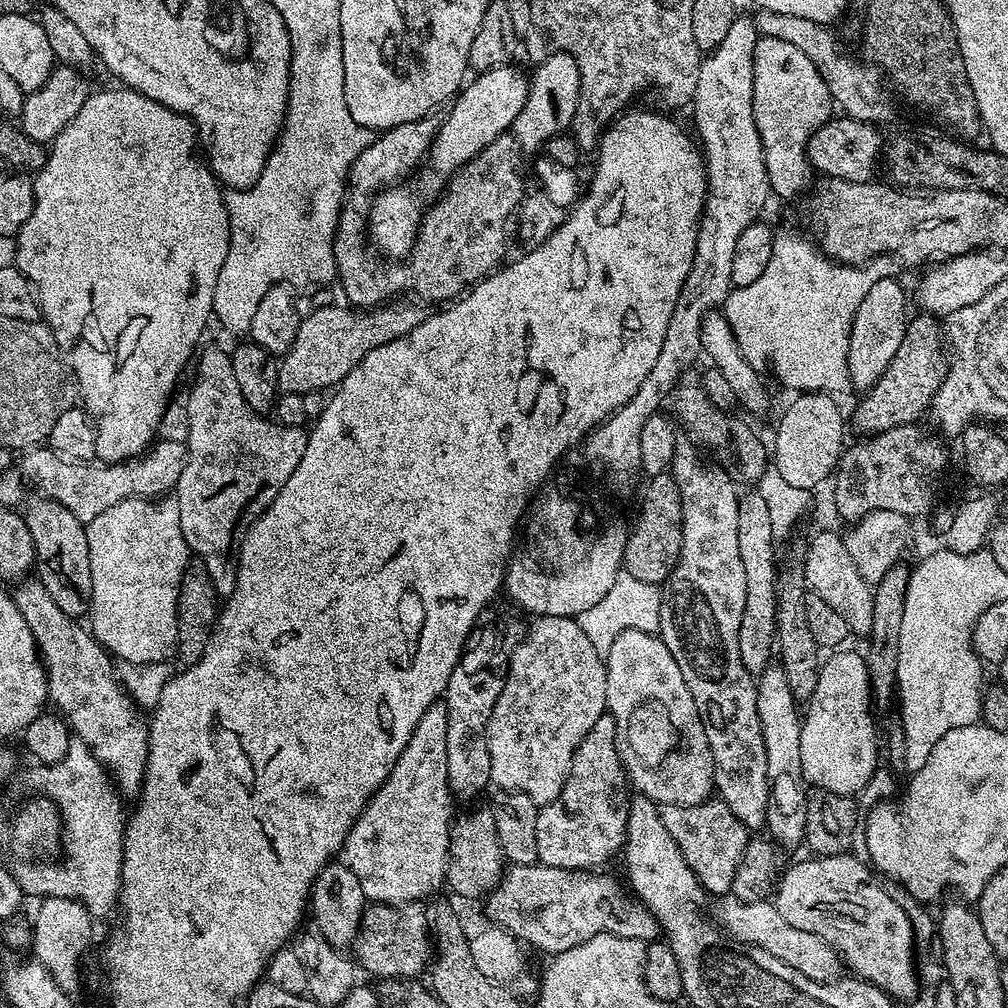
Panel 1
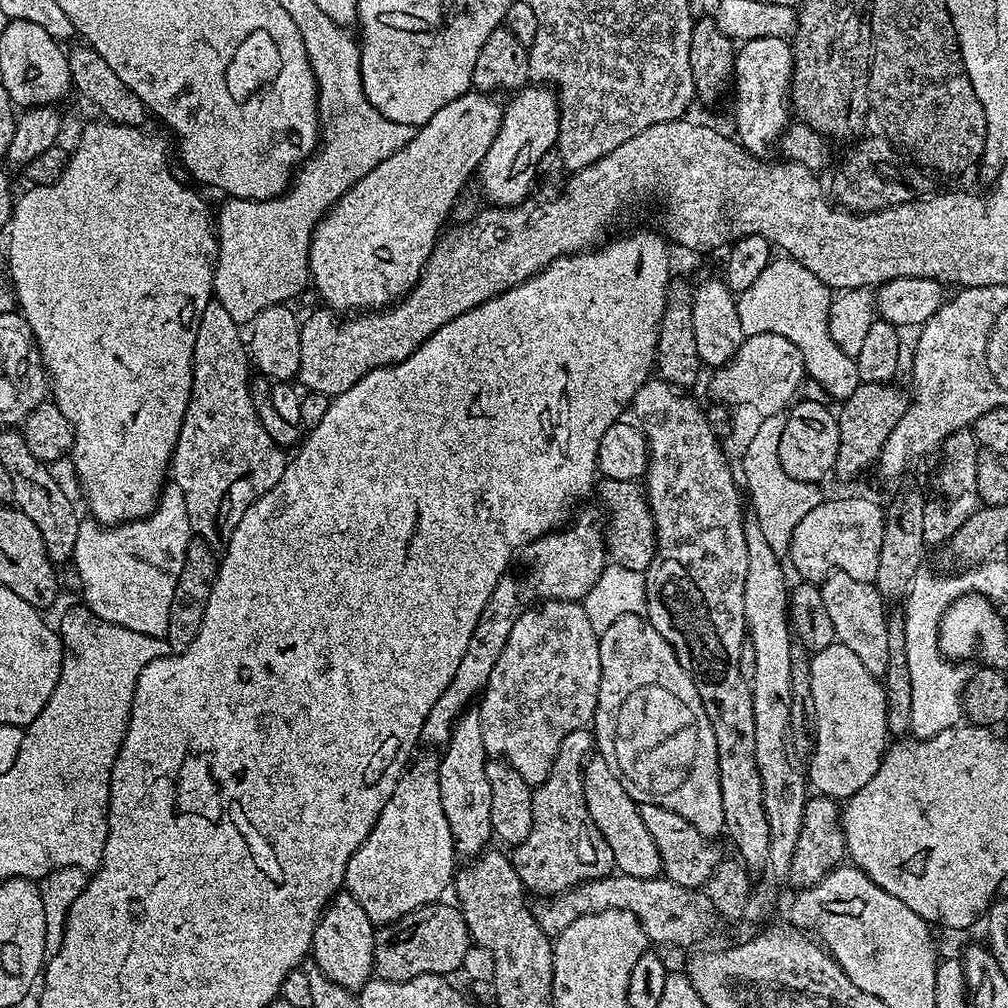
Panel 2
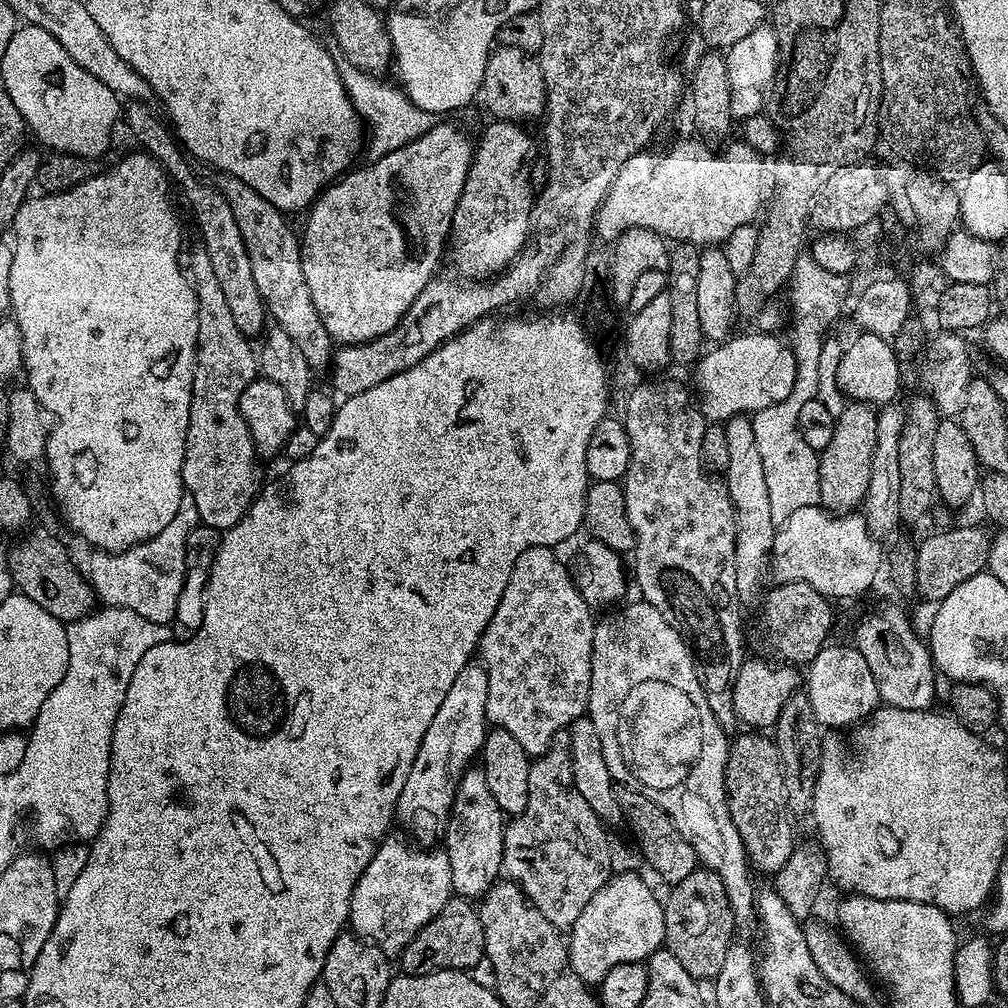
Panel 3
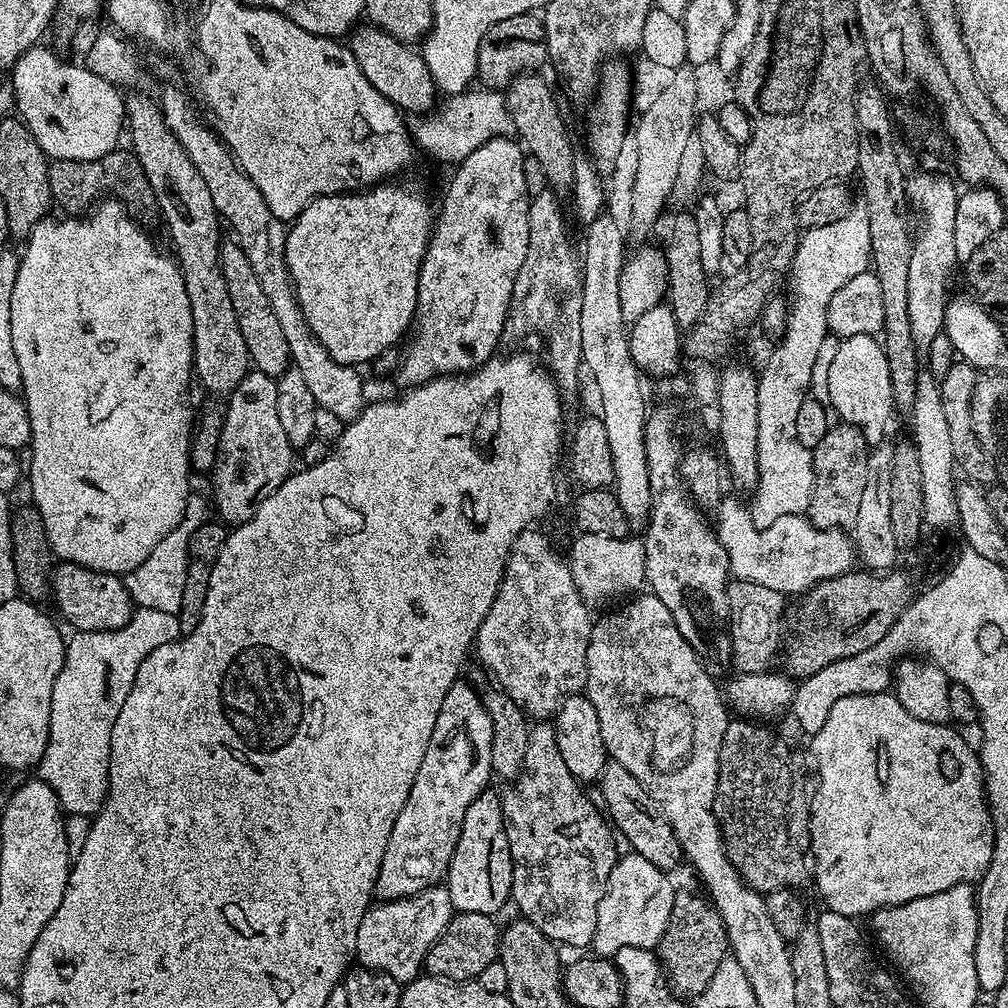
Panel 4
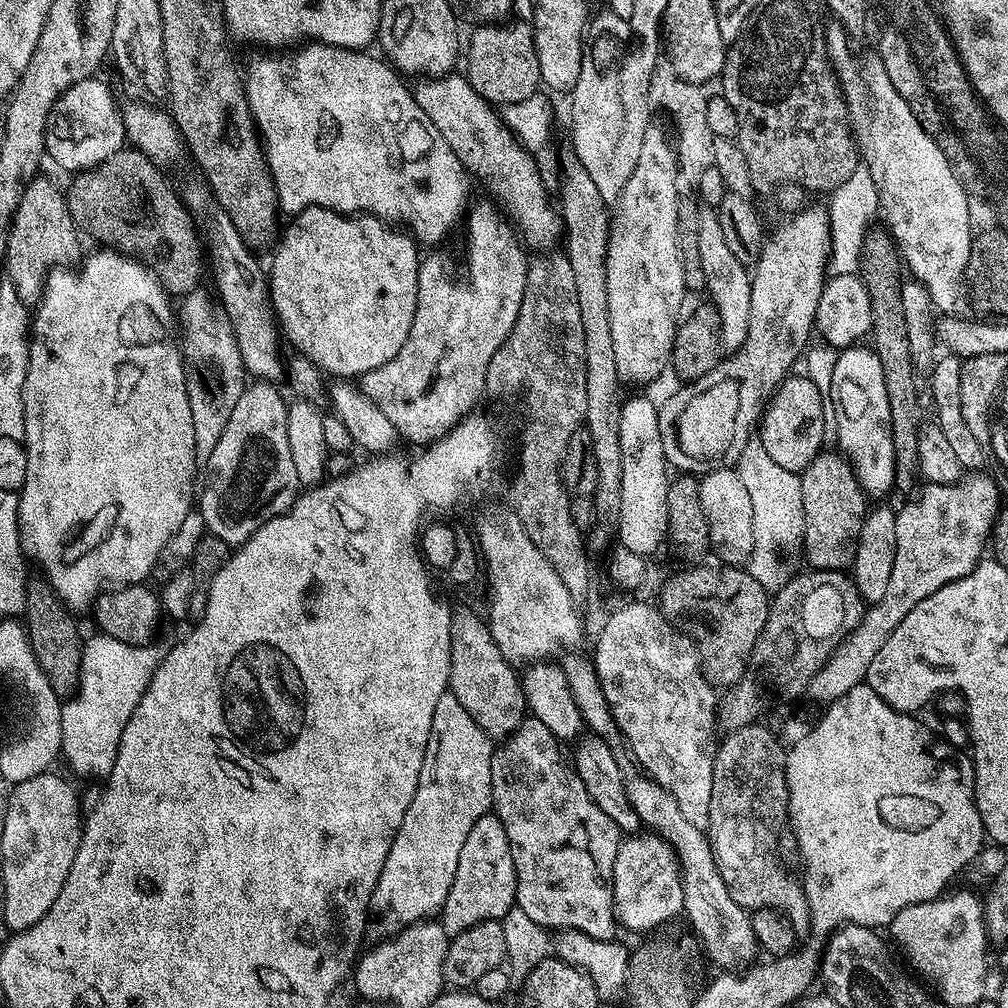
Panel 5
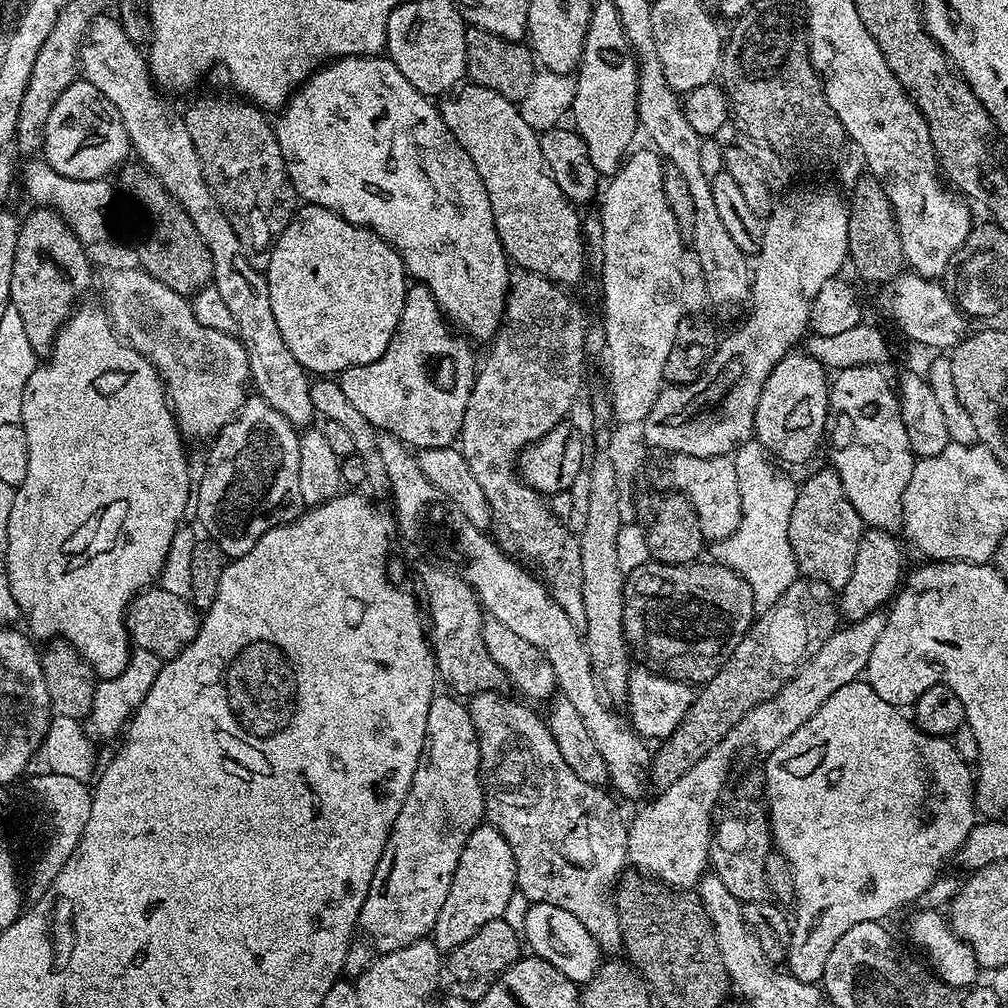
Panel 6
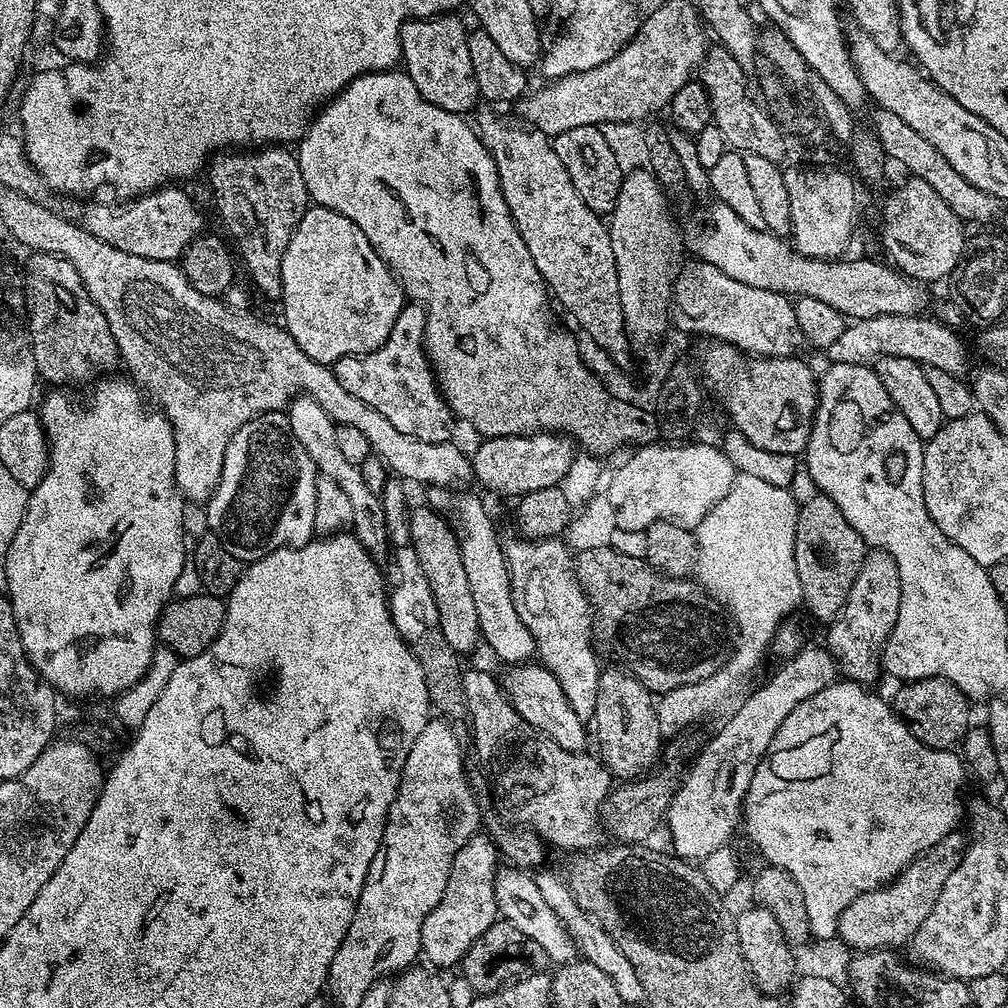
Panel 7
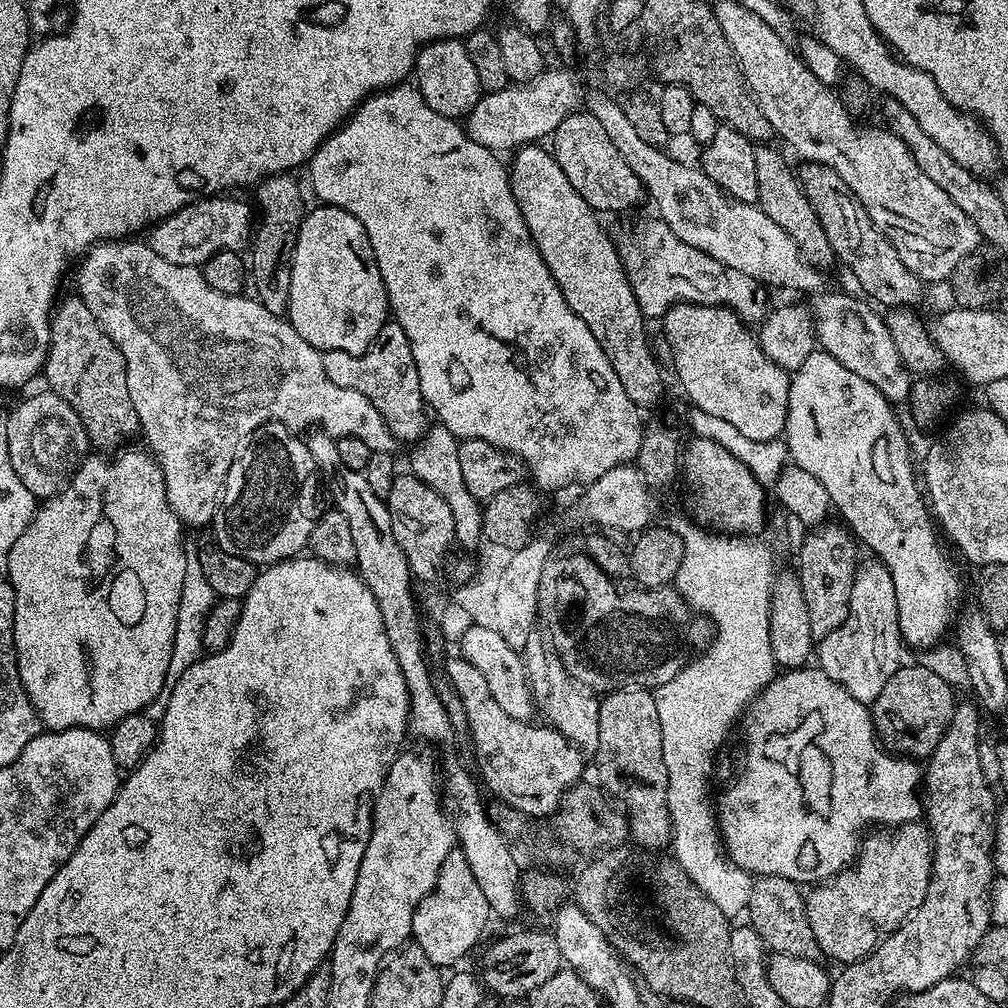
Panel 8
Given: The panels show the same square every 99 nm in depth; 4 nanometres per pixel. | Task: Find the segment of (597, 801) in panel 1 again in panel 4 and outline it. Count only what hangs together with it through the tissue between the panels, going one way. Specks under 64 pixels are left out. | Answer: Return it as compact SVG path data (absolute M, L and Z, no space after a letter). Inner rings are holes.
M536 722L528 729L528 741L526 742L526 760L522 766L519 776L515 781L507 785L508 789L503 789L502 799L504 801L504 824L506 826L506 838L510 842L510 858L512 859L512 895L511 903L516 903L516 908L523 919L528 920L534 926L538 926L538 930L542 930L542 934L546 934L549 940L557 945L569 944L572 948L587 949L594 938L594 926L596 925L596 911L598 910L598 902L602 902L604 891L608 885L610 874L614 870L618 859L618 851L616 852L616 844L612 841L614 837L613 829L610 827L609 821L606 819L605 813L592 805L592 800L587 796L585 789L580 781L574 778L574 774L570 774L570 769L566 766L566 761L562 759L562 754L558 751L558 738L556 737L556 729L551 723Z

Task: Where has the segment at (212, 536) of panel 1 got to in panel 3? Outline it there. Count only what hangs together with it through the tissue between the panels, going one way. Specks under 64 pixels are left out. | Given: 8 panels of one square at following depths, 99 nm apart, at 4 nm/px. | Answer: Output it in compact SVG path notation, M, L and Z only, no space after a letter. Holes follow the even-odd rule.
M196 246L193 252L185 251L180 257L180 267L184 270L184 277L190 282L190 286L194 290L194 298L196 299L196 309L198 310L198 334L196 335L196 364L192 367L192 397L190 398L190 422L186 430L186 442L184 443L184 457L182 458L182 482L184 483L184 491L194 498L194 504L197 507L197 518L199 523L227 530L233 528L237 522L244 516L244 511L252 505L252 501L258 495L258 483L260 472L256 469L256 451L258 445L253 440L250 430L246 426L246 422L240 413L240 399L242 398L242 390L246 390L246 386L251 380L257 379L258 365L256 362L256 352L250 345L249 337L244 336L242 331L238 330L237 323L234 322L233 315L230 314L229 305L226 303L226 297L222 294L222 286L218 282L217 275L214 274L214 267L210 262L209 255L204 252L200 246Z

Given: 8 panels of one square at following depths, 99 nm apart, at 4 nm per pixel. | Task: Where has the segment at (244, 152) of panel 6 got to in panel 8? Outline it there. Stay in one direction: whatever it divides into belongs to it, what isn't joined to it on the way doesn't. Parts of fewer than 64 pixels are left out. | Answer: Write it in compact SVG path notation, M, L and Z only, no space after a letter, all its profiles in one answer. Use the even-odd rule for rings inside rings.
M295 175L269 176L255 185L255 207L258 209L258 223L250 241L250 284L256 287L255 299L259 300L270 314L284 316L290 302L290 270L292 255L298 242L300 227L306 215L304 192L295 180Z

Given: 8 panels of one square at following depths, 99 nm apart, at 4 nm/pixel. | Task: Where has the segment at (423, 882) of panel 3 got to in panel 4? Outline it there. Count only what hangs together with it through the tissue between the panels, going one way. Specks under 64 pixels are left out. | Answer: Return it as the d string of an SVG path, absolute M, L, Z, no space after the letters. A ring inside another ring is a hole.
M433 886L413 896L373 903L362 918L362 926L358 926L355 959L359 967L368 968L371 972L388 974L401 982L414 980L421 975L430 946L438 942L453 915L450 894L444 886Z

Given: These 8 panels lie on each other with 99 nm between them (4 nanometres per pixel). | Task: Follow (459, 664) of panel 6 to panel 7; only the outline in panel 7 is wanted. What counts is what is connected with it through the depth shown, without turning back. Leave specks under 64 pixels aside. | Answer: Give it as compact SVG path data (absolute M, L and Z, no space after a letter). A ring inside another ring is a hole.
M423 506L424 508L413 507L408 514L409 534L411 536L411 546L418 554L418 562L422 566L422 574L426 574L426 582L430 582L430 594L434 594L434 606L438 606L438 622L442 626L442 635L446 638L446 642L453 648L457 654L465 654L475 646L476 640L481 639L480 627L478 626L478 610L474 610L474 594L470 594L470 582L466 582L466 566L462 566L462 554L460 553L460 543L456 541L456 534L449 521L445 519L441 513L433 510L431 507Z

